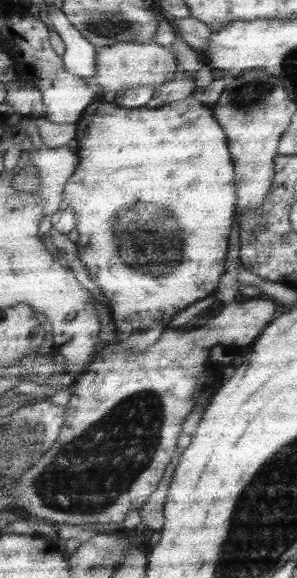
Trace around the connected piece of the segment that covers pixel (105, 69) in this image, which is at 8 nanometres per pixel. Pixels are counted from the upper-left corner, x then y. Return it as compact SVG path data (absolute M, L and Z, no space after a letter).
M154 41L150 43L118 43L112 47L106 47L106 51L98 53L98 75L94 77L94 87L100 91L130 91L138 87L154 87L156 91L172 83L180 75L178 57L174 51L170 51L164 45L158 45Z

